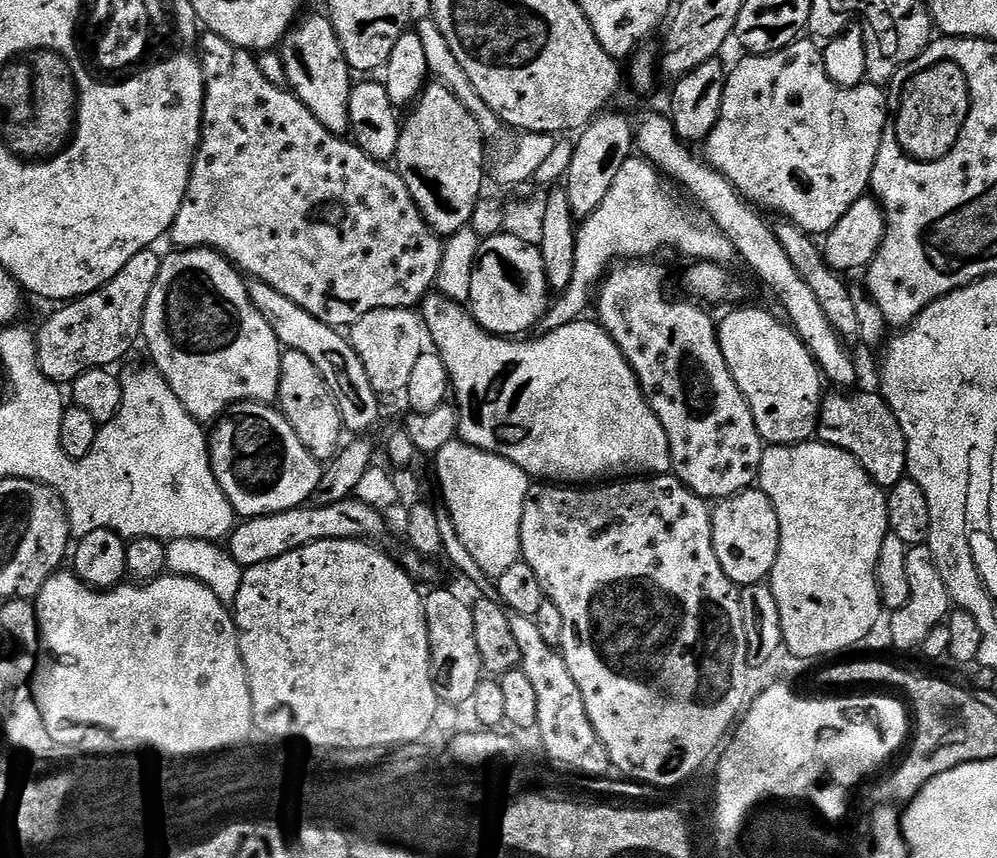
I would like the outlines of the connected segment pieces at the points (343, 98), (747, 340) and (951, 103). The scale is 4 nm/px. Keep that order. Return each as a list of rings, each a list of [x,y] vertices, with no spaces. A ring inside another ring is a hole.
[[[327,15],[306,16],[292,25],[278,48],[286,66],[286,84],[303,102],[306,110],[310,110],[310,114],[314,114],[314,118],[318,118],[318,122],[326,126],[326,130],[330,130],[335,136],[344,136],[352,126],[350,94],[354,87],[354,73],[346,62],[346,54],[338,42],[338,34]]]
[[[735,308],[728,310],[733,312],[719,317],[716,337],[722,350],[722,358],[726,358],[726,366],[730,366],[730,374],[750,406],[750,414],[754,414],[754,426],[758,426],[758,434],[768,446],[809,443],[817,435],[820,422],[820,367],[816,365],[814,358],[808,353],[808,347],[800,341],[795,330],[779,315],[771,316],[764,308]]]
[[[942,60],[914,74],[909,80],[905,80],[903,88],[899,89],[898,96],[900,96],[900,105],[897,106],[896,112],[894,108],[894,127],[898,146],[902,146],[906,155],[914,160],[937,161],[938,158],[944,158],[957,144],[962,126],[965,125],[966,118],[969,116],[971,100],[965,72],[956,63]]]

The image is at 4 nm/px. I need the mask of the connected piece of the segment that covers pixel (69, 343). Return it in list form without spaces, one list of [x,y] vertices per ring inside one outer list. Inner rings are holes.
[[[152,248],[142,250],[106,286],[57,307],[60,309],[36,332],[42,374],[58,385],[68,386],[86,374],[86,370],[116,366],[112,364],[118,363],[141,339],[146,302],[150,290],[154,290],[154,282],[158,282],[161,259],[161,253]]]

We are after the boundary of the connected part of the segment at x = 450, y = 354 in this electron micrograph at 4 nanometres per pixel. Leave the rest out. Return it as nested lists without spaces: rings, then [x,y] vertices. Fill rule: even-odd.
[[[436,295],[425,296],[418,311],[435,351],[440,353],[442,362],[446,362],[450,392],[459,411],[458,436],[464,443],[472,448],[481,448],[484,452],[493,452],[495,456],[501,456],[510,462],[514,462],[521,470],[528,473],[529,477],[543,478],[545,481],[555,482],[561,486],[588,486],[593,482],[603,481],[605,478],[647,478],[663,476],[672,472],[672,459],[670,458],[670,446],[666,438],[666,430],[662,430],[662,422],[658,422],[654,410],[648,405],[644,391],[640,389],[638,378],[626,362],[622,350],[608,337],[608,333],[600,327],[599,323],[593,322],[591,319],[588,321],[588,318],[581,318],[553,332],[537,335],[537,340],[528,340],[532,338],[505,338],[487,332],[472,317],[471,311],[463,303],[460,305],[458,301],[451,300],[448,296]]]

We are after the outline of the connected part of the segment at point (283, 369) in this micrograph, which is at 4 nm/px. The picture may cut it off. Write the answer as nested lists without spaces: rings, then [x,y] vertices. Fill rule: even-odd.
[[[288,350],[280,357],[278,407],[290,426],[294,426],[294,434],[298,434],[302,446],[306,446],[306,450],[310,450],[316,460],[328,462],[341,449],[346,429],[336,396],[323,380],[318,368],[302,353]]]

